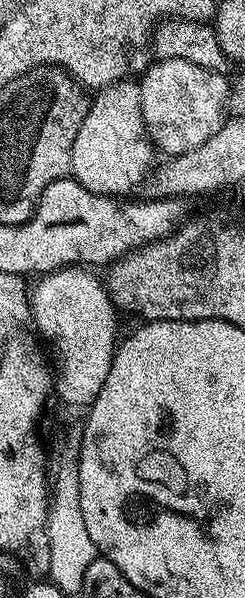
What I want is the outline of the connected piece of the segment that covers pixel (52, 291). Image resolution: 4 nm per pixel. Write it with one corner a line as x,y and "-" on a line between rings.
64,266
62,270
53,270
49,274
42,274
36,279
37,287
32,287
31,290
31,306
33,302
33,322
37,325
36,333
42,339
46,338
47,341
53,345
53,350
58,354
61,359
58,360
57,366
55,362
55,394
56,397
61,397
63,401
69,406
85,406
85,408
92,407
93,402
101,395
103,384
109,378
111,372
111,364
115,360
115,351
119,345
119,338
117,339
117,314
119,315
118,307
114,306
112,298
109,297
109,291
106,283
101,282
96,278
94,271
89,268
82,268
80,266

